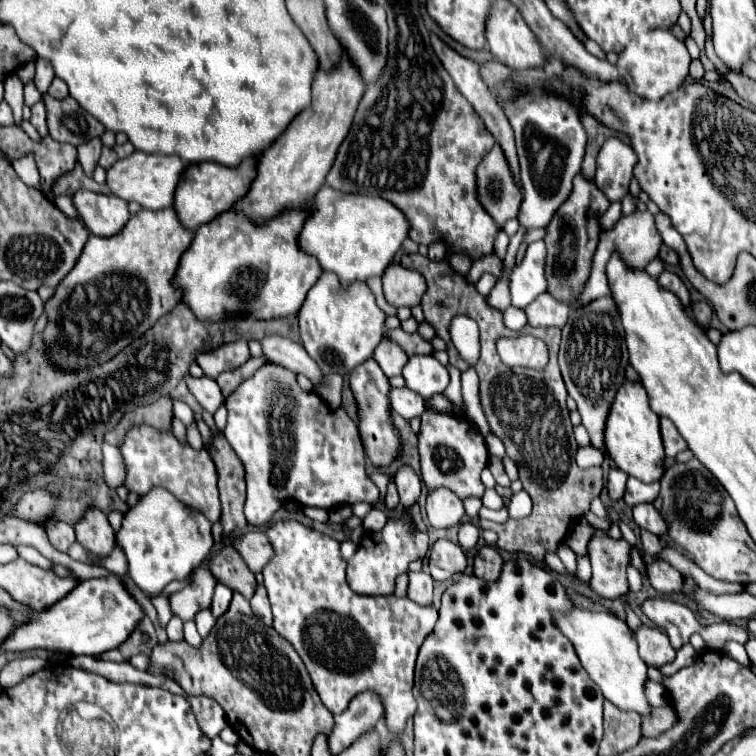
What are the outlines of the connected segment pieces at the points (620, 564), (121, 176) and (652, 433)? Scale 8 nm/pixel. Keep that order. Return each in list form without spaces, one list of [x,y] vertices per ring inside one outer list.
[[[595,530],[589,542],[589,558],[593,566],[591,590],[601,598],[615,600],[629,592],[627,566],[631,564],[631,544],[625,540],[613,540],[605,530]]]
[[[133,152],[129,158],[117,160],[107,170],[107,186],[115,196],[123,198],[125,202],[135,200],[147,210],[161,210],[161,208],[173,206],[175,188],[183,170],[185,170],[185,162],[179,160],[179,156]]]
[[[625,382],[617,398],[611,406],[607,428],[605,428],[605,444],[609,456],[615,460],[615,464],[627,472],[629,476],[641,480],[641,482],[657,482],[661,480],[665,472],[665,452],[663,452],[663,440],[659,432],[659,416],[651,412],[647,392],[643,392],[643,384],[639,382]]]

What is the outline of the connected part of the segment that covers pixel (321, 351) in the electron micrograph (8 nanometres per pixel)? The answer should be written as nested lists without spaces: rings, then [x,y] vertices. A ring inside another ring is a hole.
[[[323,272],[317,284],[307,292],[307,300],[299,310],[299,330],[303,348],[319,364],[323,374],[347,374],[367,358],[383,338],[385,314],[375,304],[375,296],[365,282],[341,288],[339,276]]]

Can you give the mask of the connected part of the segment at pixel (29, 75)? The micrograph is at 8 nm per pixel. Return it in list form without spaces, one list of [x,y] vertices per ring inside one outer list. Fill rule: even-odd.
[[[35,59],[26,62],[17,70],[17,75],[21,79],[24,85],[33,81],[35,76]]]

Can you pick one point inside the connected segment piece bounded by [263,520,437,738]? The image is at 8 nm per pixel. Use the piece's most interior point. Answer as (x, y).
(350, 643)

